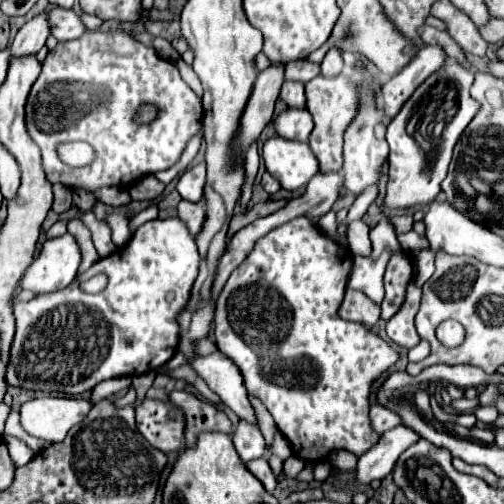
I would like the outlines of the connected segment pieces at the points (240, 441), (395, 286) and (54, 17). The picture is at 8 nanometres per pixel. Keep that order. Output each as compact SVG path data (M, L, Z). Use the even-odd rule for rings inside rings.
M239 419L237 427L235 427L233 445L235 445L235 449L243 461L267 455L265 439L263 439L259 427L255 427L253 423L249 423L245 419Z
M395 253L385 271L385 299L381 303L381 319L389 321L401 309L401 301L405 299L405 287L411 279L411 273L413 267L409 259L405 259L405 253Z
M57 7L47 13L47 21L49 21L51 35L57 41L71 41L71 39L77 39L81 33L85 33L85 27L83 27L79 15L71 9Z

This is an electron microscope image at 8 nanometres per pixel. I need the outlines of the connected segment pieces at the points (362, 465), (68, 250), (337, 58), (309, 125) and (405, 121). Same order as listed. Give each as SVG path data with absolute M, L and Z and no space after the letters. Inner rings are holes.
M397 425L389 431L385 431L379 439L379 443L369 449L365 455L359 457L355 479L357 483L369 485L373 479L383 479L387 477L397 459L401 457L403 451L407 451L413 443L417 443L421 437L407 425Z
M65 233L61 237L55 237L55 239L47 239L41 247L41 253L37 255L37 259L27 267L25 271L25 277L21 279L21 289L27 289L27 291L33 291L35 295L43 295L43 293L53 293L53 291L59 291L59 289L65 289L67 285L73 283L75 275L77 275L77 269L79 269L79 263L81 263L81 249L75 241L73 235Z
M331 49L331 51L325 55L323 63L321 63L321 75L323 75L323 77L337 77L341 71L343 71L341 51Z
M285 109L283 113L279 113L279 117L273 123L277 135L285 139L307 141L313 129L313 119L307 109Z
M453 59L423 81L407 99L403 109L387 127L389 143L389 181L383 207L407 209L413 205L427 205L441 191L441 181L453 155L453 147L477 111L477 101L471 99L469 89L473 73L457 65Z

